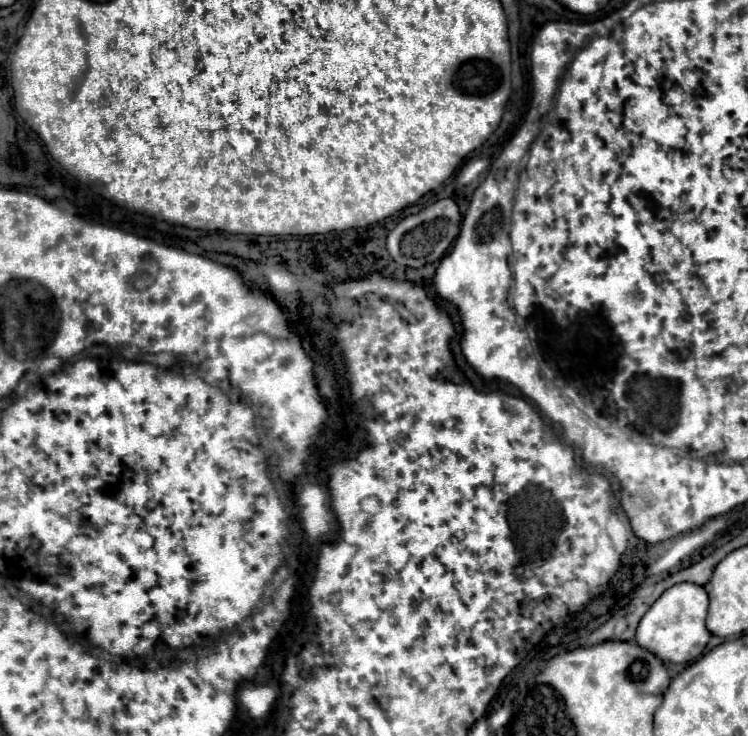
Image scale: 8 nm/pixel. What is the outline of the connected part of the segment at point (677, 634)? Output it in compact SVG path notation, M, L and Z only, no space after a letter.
M679 583L667 589L643 615L637 627L637 643L653 651L661 661L689 663L695 661L709 643L711 633L705 627L707 617L707 591L701 585Z

